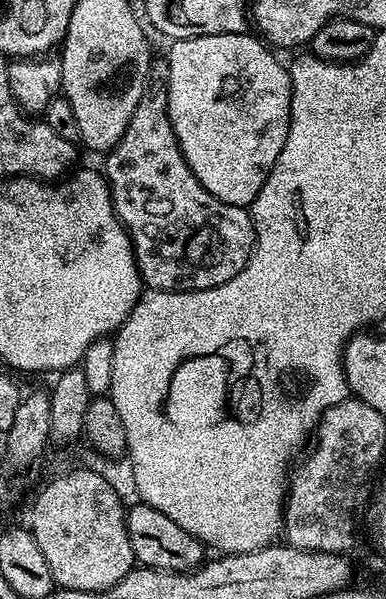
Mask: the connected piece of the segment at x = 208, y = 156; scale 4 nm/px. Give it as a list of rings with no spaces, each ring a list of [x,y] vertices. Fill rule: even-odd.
[[[208,34],[207,36],[190,37],[173,41],[169,45],[171,47],[170,61],[166,64],[166,85],[164,85],[166,101],[168,102],[168,118],[172,122],[172,130],[176,136],[178,148],[192,170],[192,174],[196,174],[200,186],[204,186],[204,190],[208,190],[208,194],[220,198],[220,202],[243,206],[250,205],[256,198],[256,194],[260,194],[260,186],[264,186],[264,182],[268,178],[268,174],[272,170],[276,158],[280,158],[280,150],[286,148],[288,126],[290,125],[290,74],[287,65],[285,63],[282,65],[273,56],[275,53],[257,35],[254,35],[255,37],[252,35],[254,34]]]

